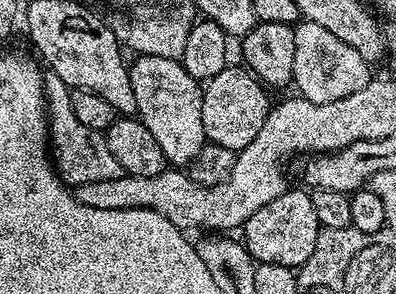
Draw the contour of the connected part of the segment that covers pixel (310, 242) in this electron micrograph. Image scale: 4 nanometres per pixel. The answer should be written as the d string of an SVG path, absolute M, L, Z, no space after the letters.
M287 188L285 193L272 199L272 203L264 203L264 207L246 221L244 232L244 246L257 264L276 263L295 271L301 269L308 255L312 255L312 247L316 247L320 232L309 192L305 188Z

